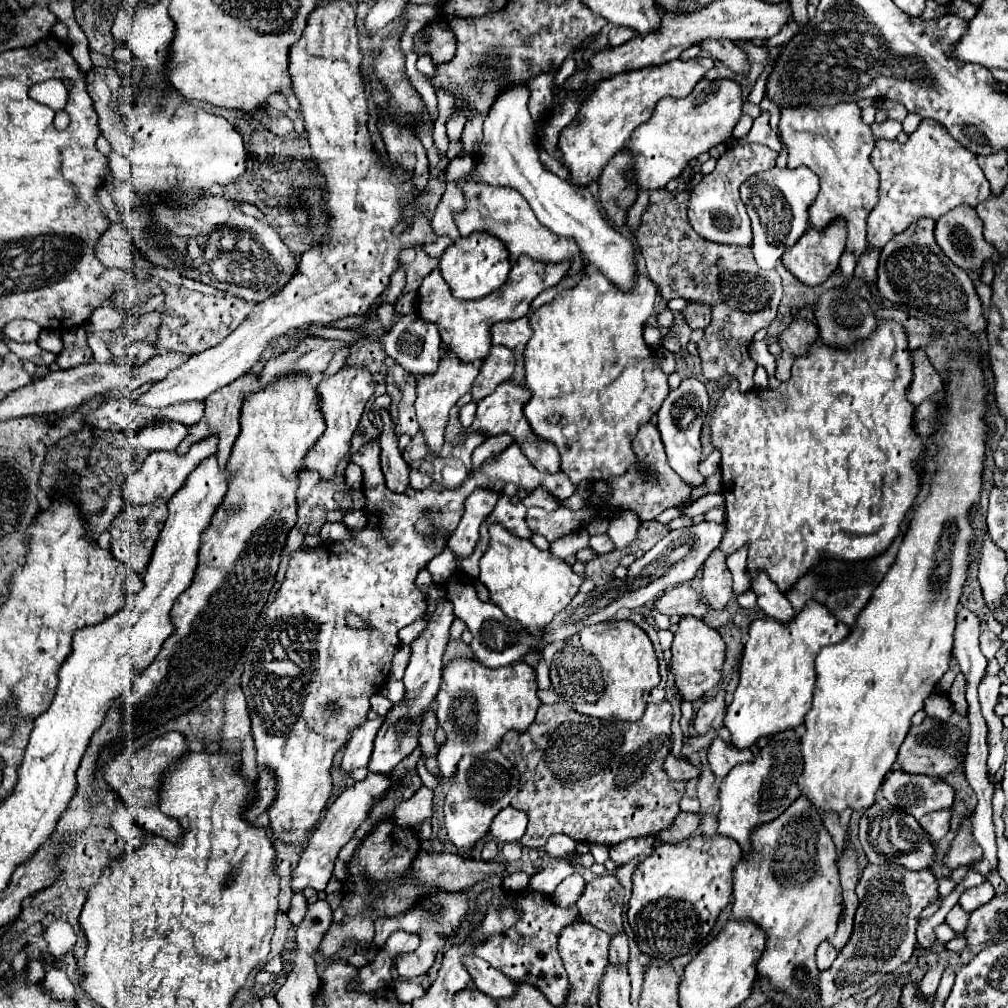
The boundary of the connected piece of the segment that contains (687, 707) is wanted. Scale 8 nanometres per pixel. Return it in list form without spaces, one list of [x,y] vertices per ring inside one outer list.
[[[682,701],[680,726],[686,738],[690,737],[689,726],[693,718],[694,710],[691,702]]]

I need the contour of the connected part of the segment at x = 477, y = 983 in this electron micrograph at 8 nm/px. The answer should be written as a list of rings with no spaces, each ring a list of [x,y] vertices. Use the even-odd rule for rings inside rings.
[[[464,957],[462,963],[466,965],[468,973],[474,979],[474,987],[482,993],[486,993],[488,997],[500,1001],[500,999],[508,999],[516,993],[516,985],[506,979],[506,975],[502,975],[502,971],[490,967],[490,963],[486,963],[484,959],[478,957]]]

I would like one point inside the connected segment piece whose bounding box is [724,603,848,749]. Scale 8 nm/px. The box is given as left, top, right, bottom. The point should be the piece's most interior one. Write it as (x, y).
(777, 676)

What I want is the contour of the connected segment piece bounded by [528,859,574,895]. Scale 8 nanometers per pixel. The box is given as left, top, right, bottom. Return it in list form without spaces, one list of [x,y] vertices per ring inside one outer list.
[[[568,859],[562,861],[550,861],[542,871],[530,877],[528,883],[528,893],[542,893],[542,895],[552,895],[556,885],[566,879],[568,875],[574,873],[574,867]]]

